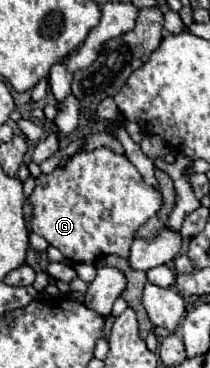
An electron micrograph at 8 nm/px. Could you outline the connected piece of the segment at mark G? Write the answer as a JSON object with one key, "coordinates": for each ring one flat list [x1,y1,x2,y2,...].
{"coordinates":[[107,147,81,151,53,173,41,173,35,179,35,189,27,201,33,207,29,231,45,237,49,245,57,247,73,263,95,263,95,259,111,254,127,259,135,231,163,207,161,191,147,185,125,155,117,155]]}

